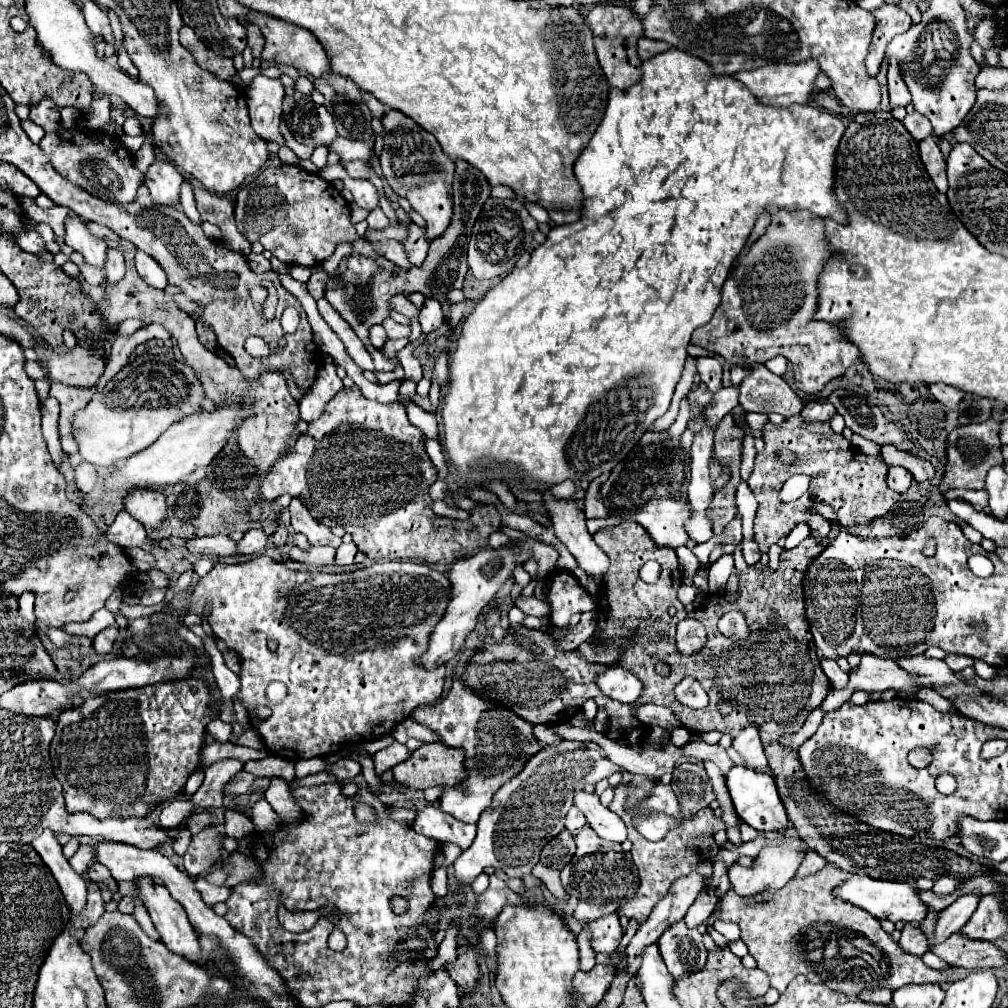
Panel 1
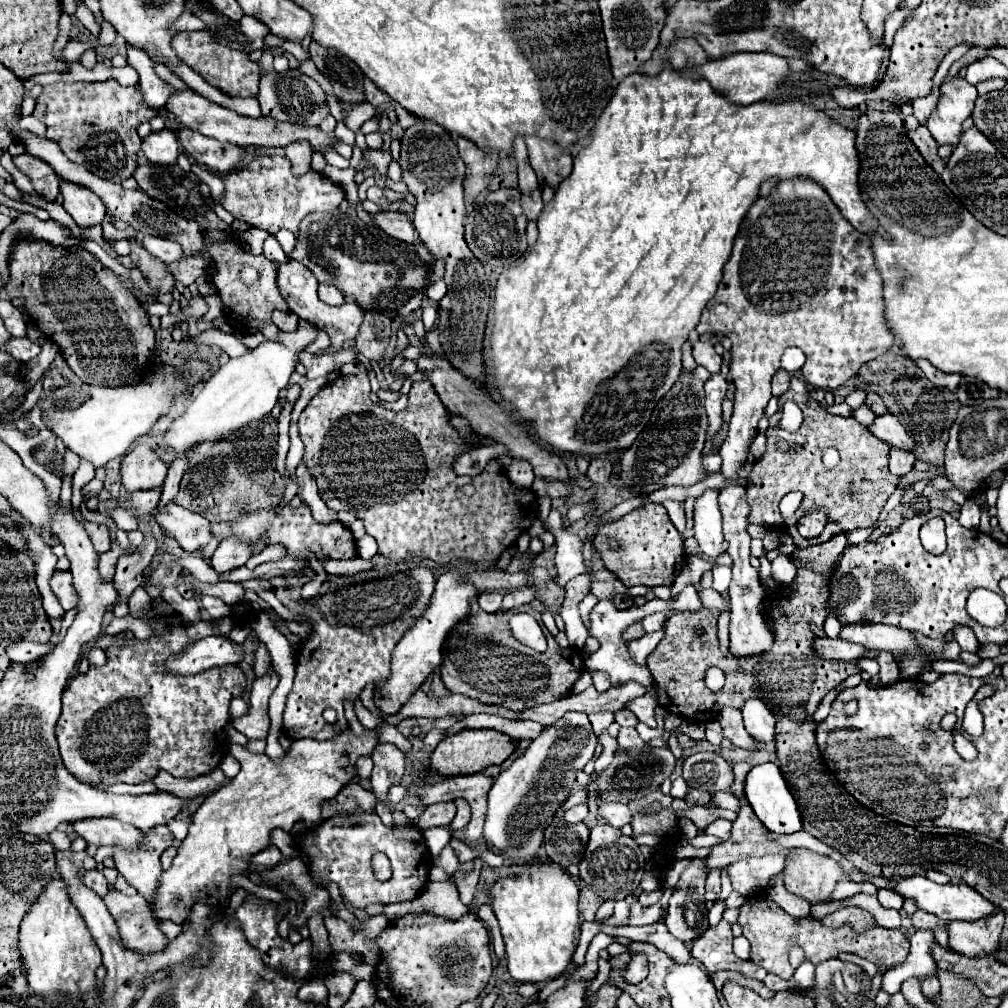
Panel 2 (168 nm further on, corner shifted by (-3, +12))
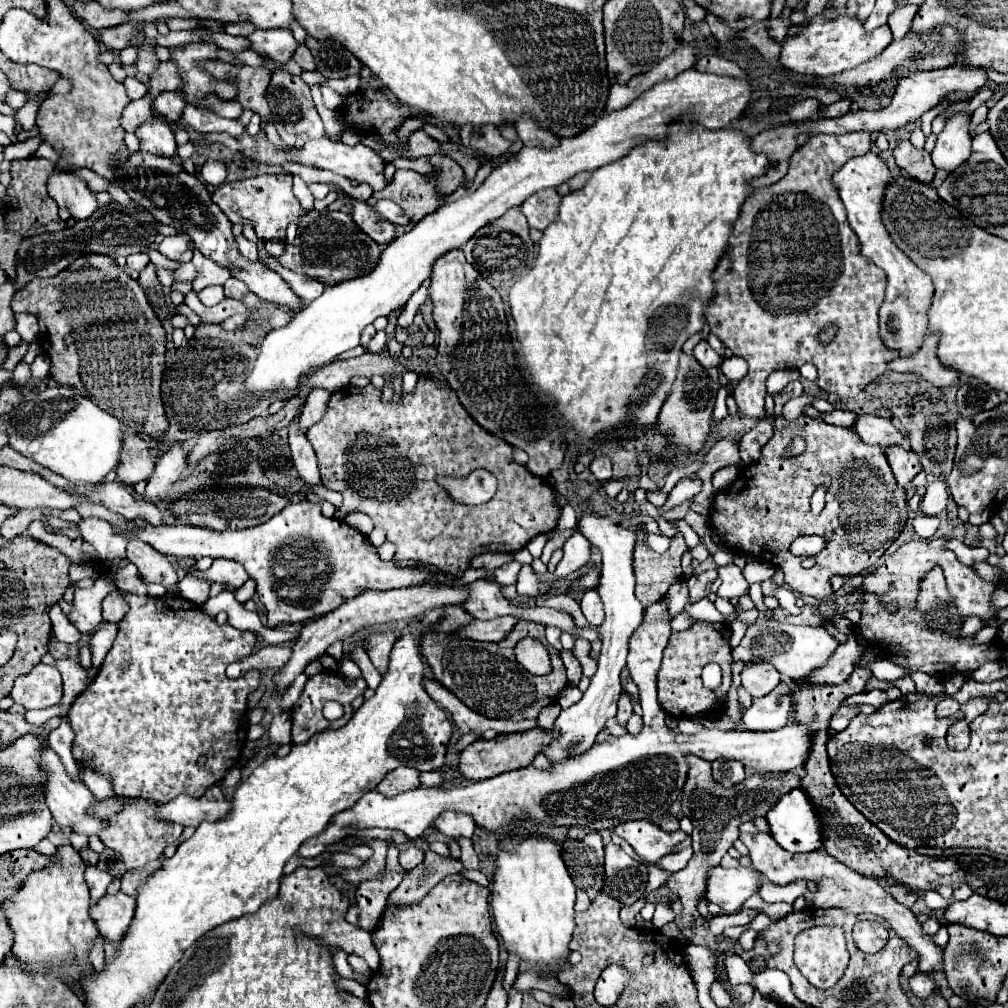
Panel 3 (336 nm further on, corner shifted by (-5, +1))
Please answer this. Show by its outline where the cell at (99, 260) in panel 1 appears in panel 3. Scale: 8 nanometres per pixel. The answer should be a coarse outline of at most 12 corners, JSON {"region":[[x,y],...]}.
{"region":[[53,171],[49,195],[75,221],[99,209],[79,177]]}

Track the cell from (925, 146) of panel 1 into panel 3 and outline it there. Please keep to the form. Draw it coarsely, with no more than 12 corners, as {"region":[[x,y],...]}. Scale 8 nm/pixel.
{"region":[[909,141],[893,149],[905,175],[923,183],[933,181],[935,165],[925,149]]}

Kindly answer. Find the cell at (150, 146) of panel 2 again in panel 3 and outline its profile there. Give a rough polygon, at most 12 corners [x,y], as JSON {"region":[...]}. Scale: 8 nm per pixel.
{"region":[[161,117],[135,131],[141,151],[173,159],[173,131]]}

